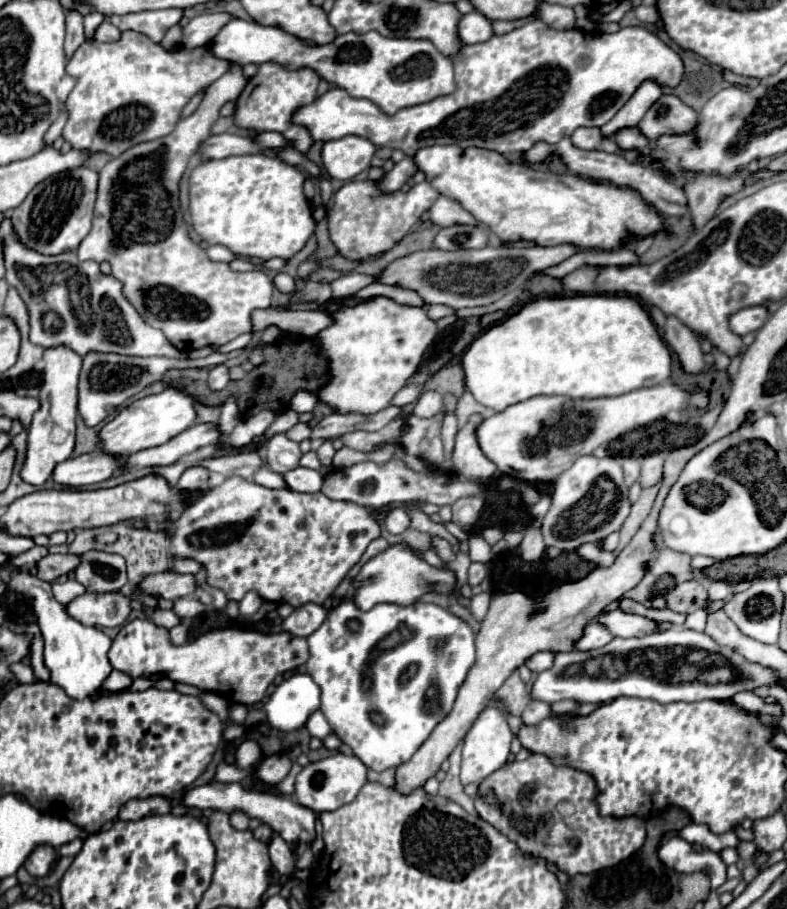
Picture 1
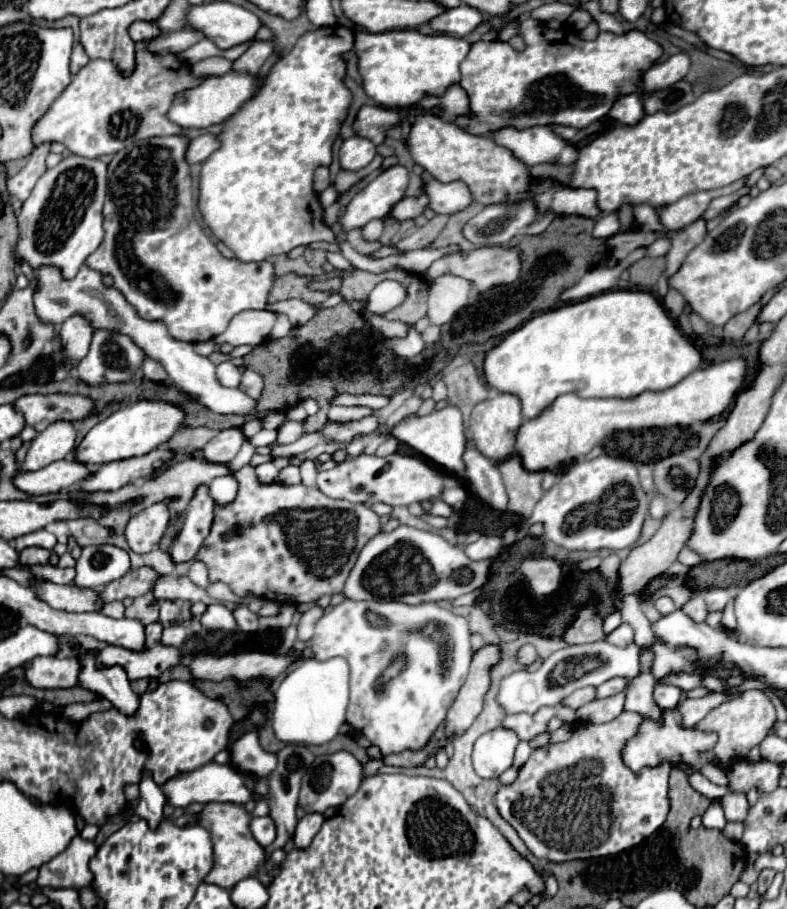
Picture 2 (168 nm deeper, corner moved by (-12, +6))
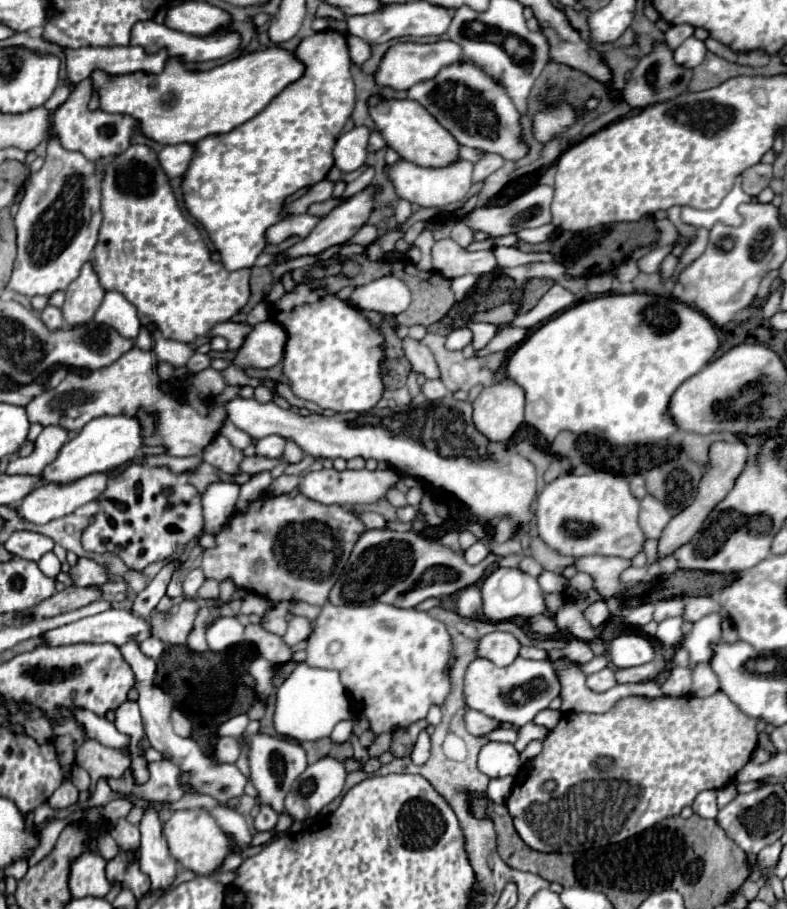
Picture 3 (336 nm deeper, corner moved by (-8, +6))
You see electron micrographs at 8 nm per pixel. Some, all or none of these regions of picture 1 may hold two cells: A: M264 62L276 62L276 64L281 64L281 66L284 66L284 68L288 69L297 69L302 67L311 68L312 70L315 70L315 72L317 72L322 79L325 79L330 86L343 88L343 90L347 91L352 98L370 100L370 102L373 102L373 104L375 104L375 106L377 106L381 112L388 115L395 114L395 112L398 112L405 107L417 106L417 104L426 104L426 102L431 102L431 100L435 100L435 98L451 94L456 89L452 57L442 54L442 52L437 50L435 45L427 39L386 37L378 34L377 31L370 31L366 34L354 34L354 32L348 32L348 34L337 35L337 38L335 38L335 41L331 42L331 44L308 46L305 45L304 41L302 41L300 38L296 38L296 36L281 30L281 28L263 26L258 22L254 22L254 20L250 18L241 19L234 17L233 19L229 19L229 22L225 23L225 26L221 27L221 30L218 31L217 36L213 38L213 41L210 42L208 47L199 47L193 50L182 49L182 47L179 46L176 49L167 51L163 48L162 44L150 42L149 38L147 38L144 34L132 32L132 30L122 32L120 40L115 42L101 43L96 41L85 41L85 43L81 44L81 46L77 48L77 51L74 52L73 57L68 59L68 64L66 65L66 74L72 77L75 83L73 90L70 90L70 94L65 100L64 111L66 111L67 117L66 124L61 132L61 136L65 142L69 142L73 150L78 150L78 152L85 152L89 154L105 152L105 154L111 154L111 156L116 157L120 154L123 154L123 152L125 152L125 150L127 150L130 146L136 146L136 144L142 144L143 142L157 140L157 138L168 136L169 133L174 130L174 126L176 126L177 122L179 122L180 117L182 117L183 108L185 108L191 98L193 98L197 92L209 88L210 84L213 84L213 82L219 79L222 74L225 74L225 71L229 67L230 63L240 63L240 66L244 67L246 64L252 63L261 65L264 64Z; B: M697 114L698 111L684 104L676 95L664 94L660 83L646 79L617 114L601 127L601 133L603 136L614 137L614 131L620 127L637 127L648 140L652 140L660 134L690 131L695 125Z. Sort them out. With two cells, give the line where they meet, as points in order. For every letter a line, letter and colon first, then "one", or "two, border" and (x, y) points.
A: two, border (208, 46), (208, 49), (215, 56), (229, 63)
B: two, border (663, 93), (645, 111), (637, 122), (637, 126)

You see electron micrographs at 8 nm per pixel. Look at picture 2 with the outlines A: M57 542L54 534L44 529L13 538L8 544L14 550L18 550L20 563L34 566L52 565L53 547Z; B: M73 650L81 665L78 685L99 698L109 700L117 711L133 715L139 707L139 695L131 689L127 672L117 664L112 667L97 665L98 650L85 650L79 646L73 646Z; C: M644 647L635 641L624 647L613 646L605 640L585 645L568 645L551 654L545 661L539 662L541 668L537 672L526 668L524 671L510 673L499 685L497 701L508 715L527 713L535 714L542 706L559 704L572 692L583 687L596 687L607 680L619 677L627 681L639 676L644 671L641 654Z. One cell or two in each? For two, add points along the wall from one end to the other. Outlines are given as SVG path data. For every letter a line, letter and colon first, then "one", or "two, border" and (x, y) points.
A: two, border (52, 550), (39, 546), (30, 546), (18, 552)
B: one
C: one

